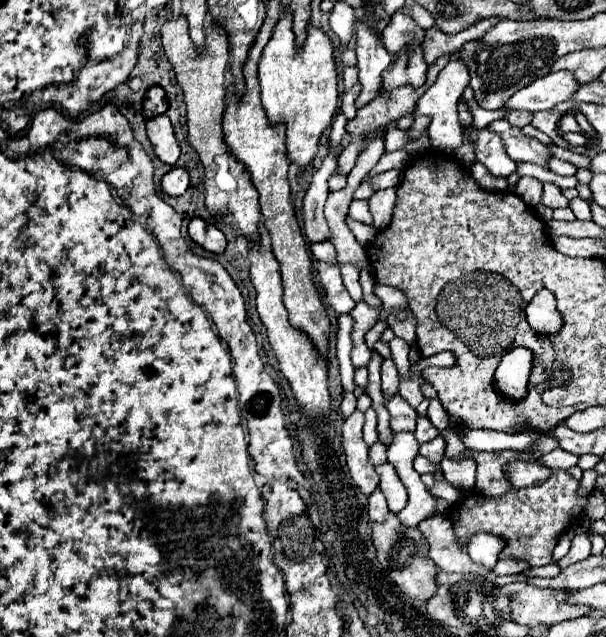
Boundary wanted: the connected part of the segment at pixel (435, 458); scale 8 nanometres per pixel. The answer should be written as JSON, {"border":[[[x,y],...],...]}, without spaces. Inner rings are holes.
{"border":[[[438,435],[436,439],[420,445],[420,455],[424,455],[426,459],[430,459],[430,461],[438,467],[440,461],[442,461],[442,457],[444,457],[444,447],[446,447],[446,443],[444,443],[444,439]]]}

